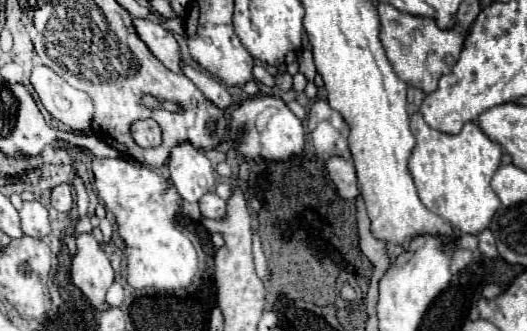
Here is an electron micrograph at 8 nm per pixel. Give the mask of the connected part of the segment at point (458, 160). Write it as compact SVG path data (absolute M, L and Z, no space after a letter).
M412 113L410 129L416 137L416 147L408 159L408 171L416 183L420 201L462 233L476 235L486 229L500 207L500 199L492 191L490 179L500 165L502 147L476 123L466 123L458 135L448 135L428 127L422 113Z

